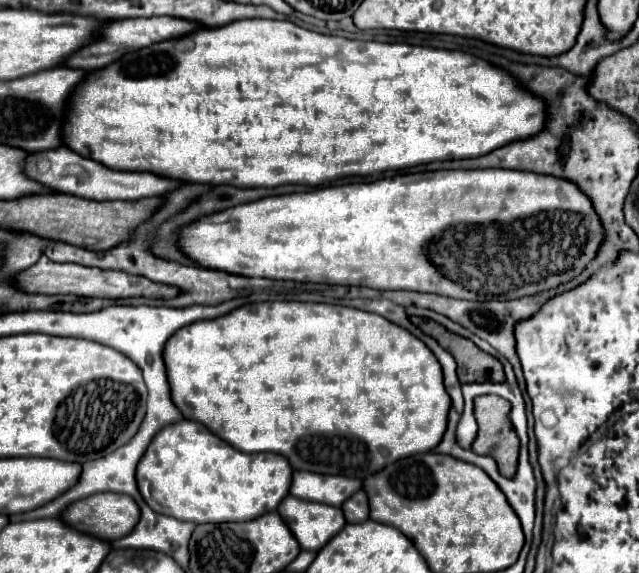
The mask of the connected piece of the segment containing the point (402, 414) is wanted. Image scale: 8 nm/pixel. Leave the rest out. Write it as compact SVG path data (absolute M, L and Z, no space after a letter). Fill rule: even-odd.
M312 302L244 304L232 310L230 314L224 314L222 318L200 320L174 332L164 346L164 364L166 364L166 378L168 378L172 402L176 404L176 408L182 412L186 420L204 424L208 430L212 430L212 434L216 434L218 438L222 438L224 442L228 442L240 452L246 452L246 454L274 452L284 456L294 470L312 470L320 474L344 474L344 476L366 478L368 474L382 470L388 462L396 462L400 458L406 458L408 454L434 450L446 430L448 410L452 404L450 396L444 390L442 368L436 356L426 348L422 340L418 340L402 326L392 324L390 320L378 314L346 308L346 306L332 306L332 304L312 304Z

